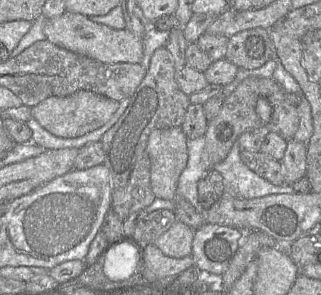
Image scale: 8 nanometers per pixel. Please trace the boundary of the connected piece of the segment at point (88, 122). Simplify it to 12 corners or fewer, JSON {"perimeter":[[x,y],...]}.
{"perimeter":[[91,91],[31,107],[51,134],[76,138],[102,127],[118,101]]}

